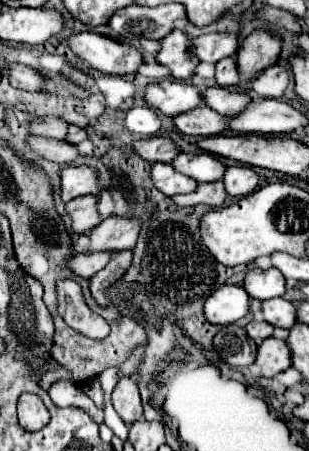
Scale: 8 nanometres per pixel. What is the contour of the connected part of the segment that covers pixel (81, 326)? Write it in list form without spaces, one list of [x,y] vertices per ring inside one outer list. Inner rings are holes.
[[[62,279],[57,281],[58,312],[64,321],[78,333],[92,338],[103,339],[108,335],[110,327],[108,323],[92,313],[88,305],[84,303],[80,285],[74,279]]]

